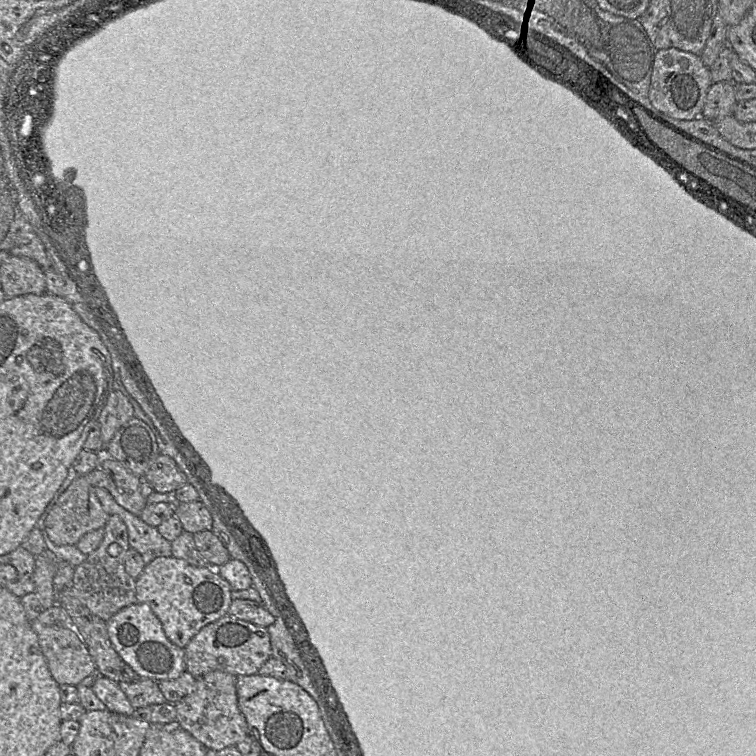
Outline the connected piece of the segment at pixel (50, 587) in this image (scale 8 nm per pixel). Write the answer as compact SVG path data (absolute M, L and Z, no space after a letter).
M47 548L43 554L35 556L34 566L34 589L42 607L46 610L56 604L55 589L53 579L56 573L56 559Z

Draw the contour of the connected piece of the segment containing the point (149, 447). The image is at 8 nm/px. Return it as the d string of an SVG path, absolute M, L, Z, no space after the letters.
M136 417L122 425L104 447L104 456L120 462L142 480L159 454L153 432Z

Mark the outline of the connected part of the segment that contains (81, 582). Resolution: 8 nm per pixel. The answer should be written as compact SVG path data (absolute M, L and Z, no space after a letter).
M109 515L100 545L74 568L74 595L91 613L104 621L108 621L115 613L136 602L136 579L127 574L124 565L129 548L125 523L117 515Z

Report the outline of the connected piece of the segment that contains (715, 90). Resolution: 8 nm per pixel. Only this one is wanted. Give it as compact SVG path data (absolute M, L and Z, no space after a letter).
M713 82L707 92L704 107L700 117L708 121L720 120L733 115L737 104L734 83Z

